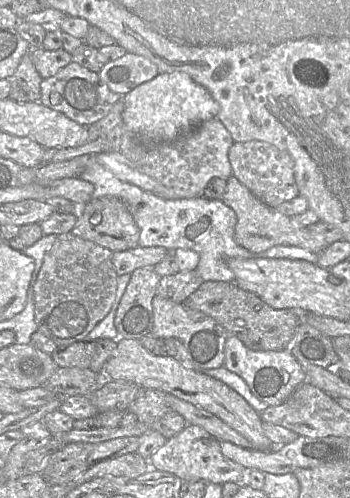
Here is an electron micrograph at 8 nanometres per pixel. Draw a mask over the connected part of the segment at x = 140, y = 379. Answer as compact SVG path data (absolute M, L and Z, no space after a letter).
M138 339L117 340L115 352L104 366L104 378L133 382L142 389L156 389L172 394L220 418L249 440L253 450L269 451L276 448L263 431L260 413L235 390L200 370L185 367L173 356L150 353Z

